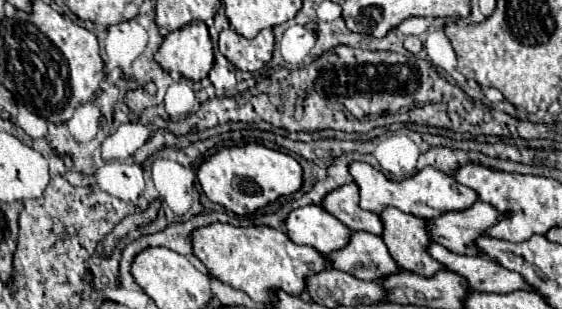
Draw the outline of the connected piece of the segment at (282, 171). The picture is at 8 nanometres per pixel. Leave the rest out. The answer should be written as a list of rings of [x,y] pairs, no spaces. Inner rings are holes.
[[[251,142],[243,146],[229,146],[217,150],[213,156],[209,156],[197,166],[197,178],[209,200],[225,206],[229,212],[245,216],[249,212],[255,212],[257,208],[267,206],[279,196],[297,192],[303,182],[303,170],[293,156]],[[233,176],[241,176],[239,188],[233,188]]]

